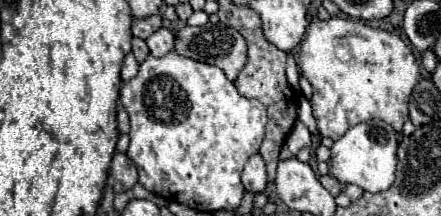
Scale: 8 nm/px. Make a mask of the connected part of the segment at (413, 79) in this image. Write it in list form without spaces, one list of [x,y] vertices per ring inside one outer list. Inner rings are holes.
[[[313,16],[299,54],[301,74],[313,86],[309,102],[323,138],[341,138],[347,128],[371,118],[379,118],[395,130],[403,128],[403,122],[409,118],[409,96],[421,74],[411,48],[399,36],[341,16],[329,20]],[[341,50],[349,52],[349,60],[339,58]]]

